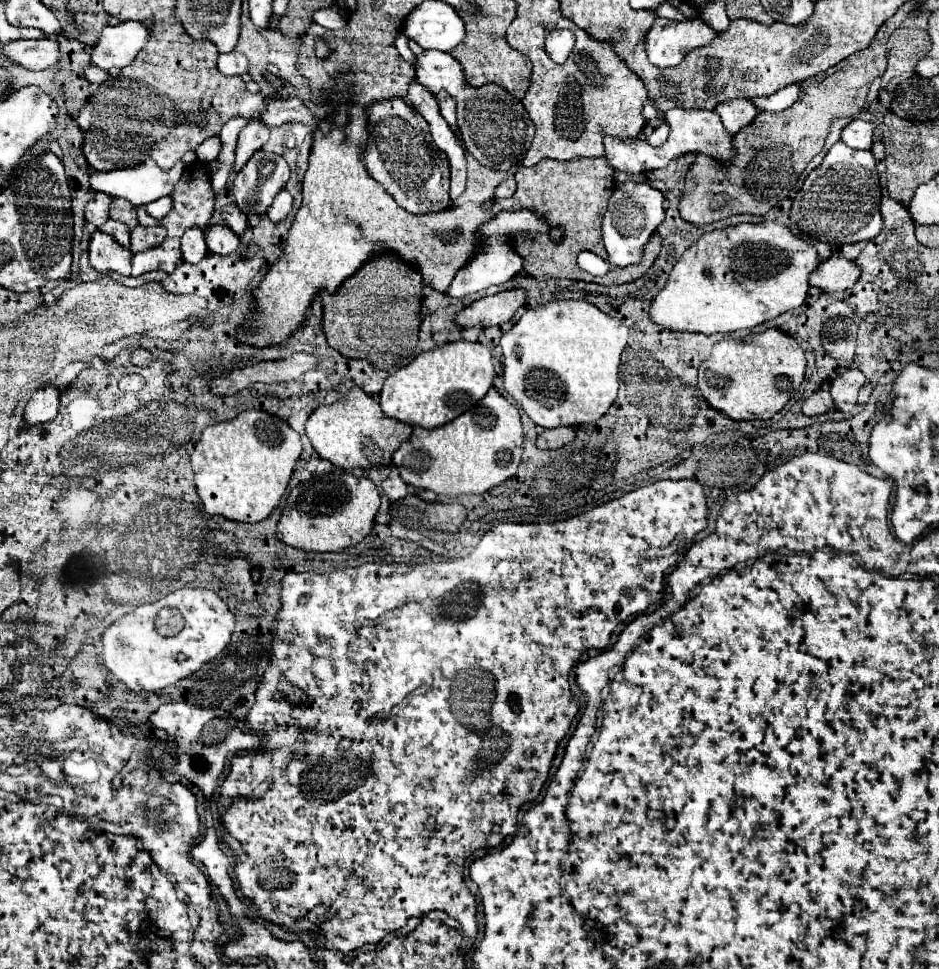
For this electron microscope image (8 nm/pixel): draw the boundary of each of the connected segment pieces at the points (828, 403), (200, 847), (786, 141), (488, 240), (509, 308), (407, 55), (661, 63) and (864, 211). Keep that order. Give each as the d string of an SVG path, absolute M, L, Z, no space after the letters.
M818 389L814 391L802 405L802 413L808 415L808 417L814 417L814 415L822 415L826 411L832 411L834 409L834 403L832 403L832 397L826 389Z
M206 833L206 837L198 845L192 847L192 857L196 861L204 863L210 881L218 887L218 891L226 899L226 903L238 901L232 879L228 875L228 867L230 867L228 857L220 851L220 845L218 845L218 839L214 833Z
M914 1L904 3L904 7L900 7L896 15L880 27L868 49L842 59L838 65L826 73L820 73L818 77L802 81L800 85L804 95L796 105L780 113L764 111L754 125L746 125L746 129L738 131L732 139L736 157L728 169L710 157L696 155L696 161L686 173L680 195L680 217L694 225L706 225L742 213L764 215L780 199L788 197L788 191L796 185L792 179L800 177L812 157L822 151L834 119L854 117L864 109L866 93L872 81L886 71L886 41L898 27L898 17L906 17L914 7Z
M516 211L516 213L498 213L494 219L490 219L490 223L482 225L480 227L480 233L482 233L482 245L480 245L480 251L470 259L468 265L464 265L450 289L448 289L448 295L456 297L456 299L462 299L464 295L472 295L472 293L478 293L490 285L500 285L500 283L506 283L510 277L514 277L516 273L520 273L522 269L522 259L516 255L514 251L513 236L520 233L520 231L526 231L526 233L546 233L548 231L548 223L544 223L544 219L540 219L536 213L532 211Z
M510 289L506 293L498 293L492 297L484 297L474 301L472 305L464 307L456 317L454 323L462 329L466 327L494 327L508 323L520 305L524 305L526 295L522 289Z
M400 31L400 35L396 37L396 49L398 49L398 53L406 59L406 61L410 61L410 63L414 63L416 61L416 57L414 57L414 53L408 49L408 37Z
M656 17L646 35L646 53L656 67L674 67L684 55L700 45L708 45L716 37L698 17L690 21L672 21Z
M844 141L830 147L820 167L816 167L798 191L790 219L816 241L826 241L832 245L858 243L874 239L882 227L880 213L882 187L876 169L876 159L872 151L854 151Z

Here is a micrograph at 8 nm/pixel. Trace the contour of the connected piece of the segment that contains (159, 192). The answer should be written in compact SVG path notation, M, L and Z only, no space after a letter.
M144 159L140 165L128 167L128 169L114 169L108 173L92 171L90 173L90 187L94 191L106 193L110 197L122 197L122 199L126 199L138 207L138 205L148 205L160 197L170 195L170 189L174 189L174 185L178 183L178 177L182 177L182 169L184 169L182 161L176 163L170 171L162 171L158 165L154 165L152 159Z

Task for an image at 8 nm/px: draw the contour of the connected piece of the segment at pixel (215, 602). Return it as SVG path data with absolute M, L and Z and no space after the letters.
M178 589L154 603L140 605L116 619L104 633L104 665L110 673L122 681L130 691L158 691L178 683L180 679L196 673L206 661L224 651L234 633L234 615L226 603L210 589Z

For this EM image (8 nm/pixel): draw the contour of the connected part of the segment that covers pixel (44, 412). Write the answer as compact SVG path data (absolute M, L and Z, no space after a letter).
M54 385L38 389L26 405L24 411L26 423L38 425L38 423L52 421L58 415L58 403L60 403L60 391Z

